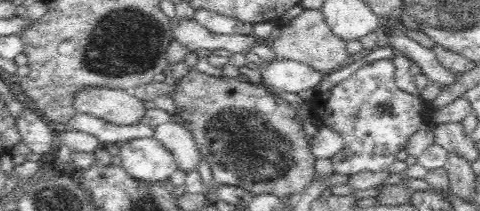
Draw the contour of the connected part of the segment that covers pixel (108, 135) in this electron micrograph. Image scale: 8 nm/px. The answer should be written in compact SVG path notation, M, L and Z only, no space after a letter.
M75 112L67 124L58 127L58 129L59 133L67 130L89 133L96 136L102 146L116 143L122 145L128 141L141 140L142 138L151 138L153 136L153 127L146 125L142 121L134 123L134 125L121 126L78 112Z

